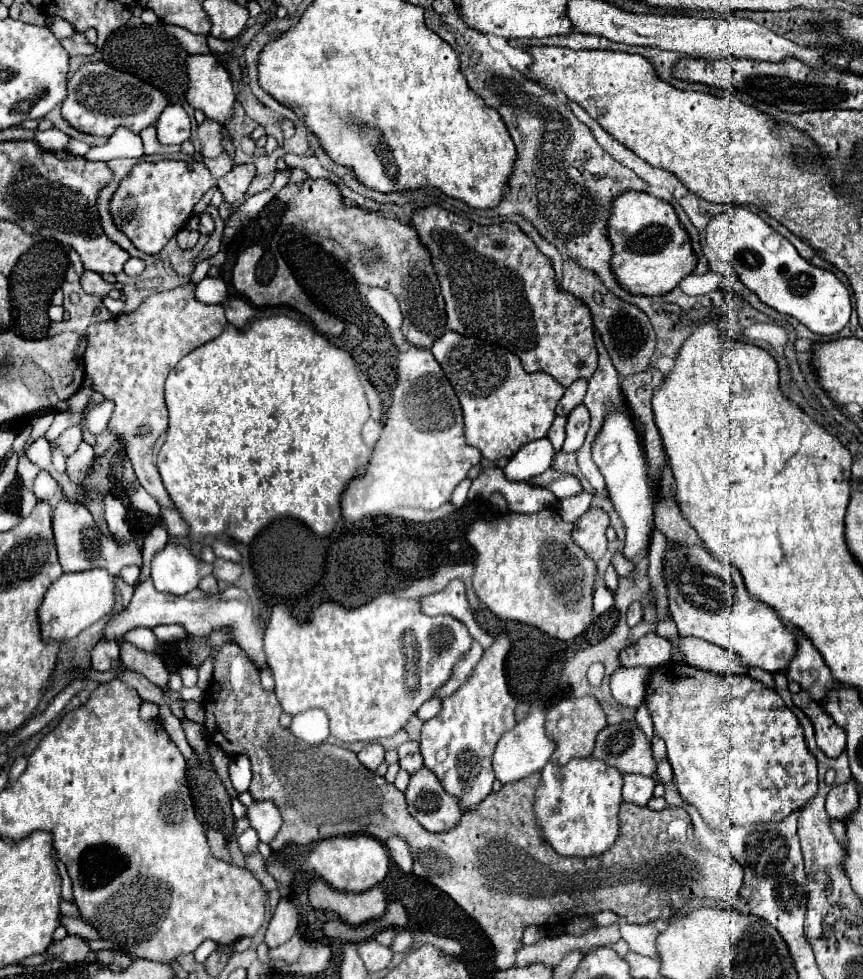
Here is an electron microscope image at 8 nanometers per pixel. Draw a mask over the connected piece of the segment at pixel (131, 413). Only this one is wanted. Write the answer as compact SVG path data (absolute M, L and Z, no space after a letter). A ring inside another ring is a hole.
M186 282L184 286L178 286L172 290L154 292L138 306L136 312L122 312L122 314L112 316L110 320L96 322L88 328L88 334L86 334L86 338L88 338L88 346L84 352L86 376L92 380L94 390L100 392L106 400L112 400L116 406L112 412L112 418L108 422L108 430L124 444L124 450L134 466L134 472L136 472L142 488L148 494L152 494L160 506L168 506L168 508L172 508L174 504L172 504L172 500L162 484L158 466L152 458L152 448L154 448L156 440L160 438L160 434L164 434L168 430L168 410L166 410L166 402L164 402L164 380L166 380L168 372L180 362L180 358L184 358L186 354L190 354L198 346L220 336L224 326L226 326L224 306L204 304L204 302L196 300L194 290L196 290L196 282Z

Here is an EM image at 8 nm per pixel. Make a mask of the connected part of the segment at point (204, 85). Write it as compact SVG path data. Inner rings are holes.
M196 54L188 58L188 90L186 100L194 110L202 110L206 118L226 124L234 118L236 98L230 74L212 54Z

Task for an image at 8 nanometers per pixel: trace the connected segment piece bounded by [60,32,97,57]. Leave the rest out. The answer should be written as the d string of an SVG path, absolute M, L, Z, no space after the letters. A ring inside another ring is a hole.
M76 32L72 38L65 38L60 40L60 44L67 51L70 57L82 55L79 51L88 51L88 49L96 49L96 45L90 43L84 34ZM94 46L96 48L94 48Z

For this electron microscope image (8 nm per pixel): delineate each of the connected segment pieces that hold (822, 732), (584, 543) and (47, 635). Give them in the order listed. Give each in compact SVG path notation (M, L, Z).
M802 690L794 696L794 704L806 712L810 722L814 724L814 734L816 734L816 744L818 748L828 756L828 758L838 758L844 748L846 748L846 732L832 720L826 710L810 700L810 696Z
M598 506L588 508L574 522L572 538L586 552L586 556L590 556L592 560L600 560L606 552L606 546L608 546L606 528L608 528L608 524L610 524L608 514Z
M96 568L78 574L62 574L52 588L48 588L44 602L40 606L40 624L42 624L42 638L52 640L70 640L78 636L84 628L92 626L100 618L108 616L116 602L116 578L108 570Z

